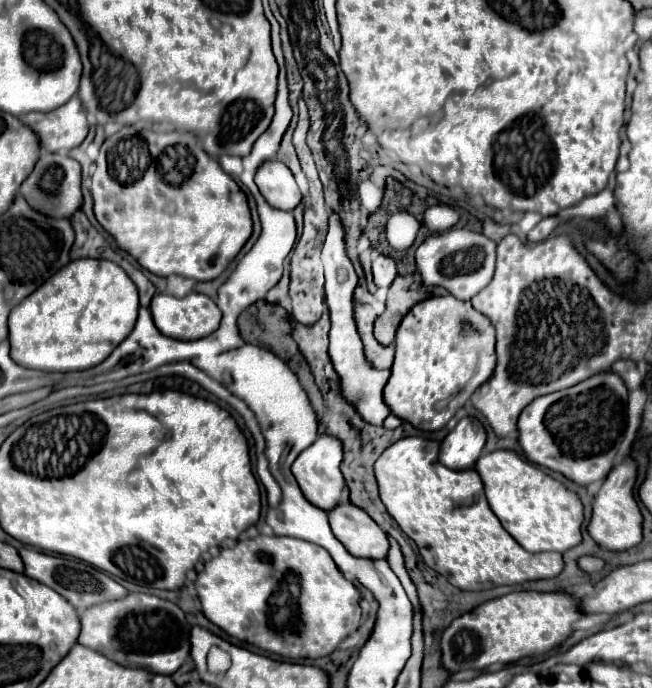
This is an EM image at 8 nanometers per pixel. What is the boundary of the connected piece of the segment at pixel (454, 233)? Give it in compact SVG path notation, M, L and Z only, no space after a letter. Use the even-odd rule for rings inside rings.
M450 229L440 235L428 237L416 249L416 267L422 275L424 285L440 285L448 289L456 299L472 299L482 291L494 275L496 261L496 243L482 233L470 229Z

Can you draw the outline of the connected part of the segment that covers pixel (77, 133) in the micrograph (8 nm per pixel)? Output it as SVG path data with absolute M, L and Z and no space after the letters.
M74 95L64 107L50 113L26 113L20 121L36 131L42 151L58 153L78 147L88 135L88 121L82 109L82 101Z

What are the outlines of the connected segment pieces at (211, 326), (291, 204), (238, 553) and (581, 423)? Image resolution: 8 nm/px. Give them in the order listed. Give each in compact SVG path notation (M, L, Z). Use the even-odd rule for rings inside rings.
M156 293L152 303L150 303L150 311L154 317L156 327L172 339L184 339L184 341L192 341L192 339L202 339L206 335L210 335L212 331L216 331L216 327L220 325L220 309L216 307L216 303L202 293L190 293L182 299L166 295L166 293ZM198 317L208 317L208 319L198 319Z
M276 159L264 161L258 167L256 185L264 199L268 199L268 203L272 203L274 207L294 209L302 199L302 193L296 185L292 171Z
M258 535L254 539L238 541L236 547L224 549L218 557L204 565L194 583L204 615L244 643L250 643L262 651L276 653L288 659L318 659L330 655L338 643L358 627L360 617L360 593L346 581L328 551L320 545L292 539L292 537L266 537Z
M614 371L596 373L590 379L584 379L574 387L568 387L568 389L534 399L522 411L520 421L518 421L520 445L526 453L526 457L532 463L538 463L542 467L548 467L552 471L562 473L564 477L572 479L578 485L590 485L594 481L602 481L614 465L614 457L616 457L618 447L620 447L618 445L620 435L626 429L626 399L628 399L626 385Z

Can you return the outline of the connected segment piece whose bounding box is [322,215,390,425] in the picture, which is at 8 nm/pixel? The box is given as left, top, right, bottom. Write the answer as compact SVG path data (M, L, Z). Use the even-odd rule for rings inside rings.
M330 215L330 227L328 227L328 235L326 235L324 251L322 251L322 263L324 263L324 271L326 271L326 299L328 299L330 319L332 319L330 359L332 359L334 371L340 377L342 397L348 403L356 403L354 407L356 407L356 411L360 411L360 417L366 423L382 425L384 419L390 415L390 409L386 407L386 403L382 399L382 389L384 389L384 385L390 377L390 371L388 369L374 369L368 363L360 335L356 331L352 293L354 293L354 287L358 283L358 277L356 277L354 267L352 267L352 263L350 263L350 259L346 257L346 251L344 251L344 229L342 229L338 215ZM358 395L364 395L364 399L356 401Z

